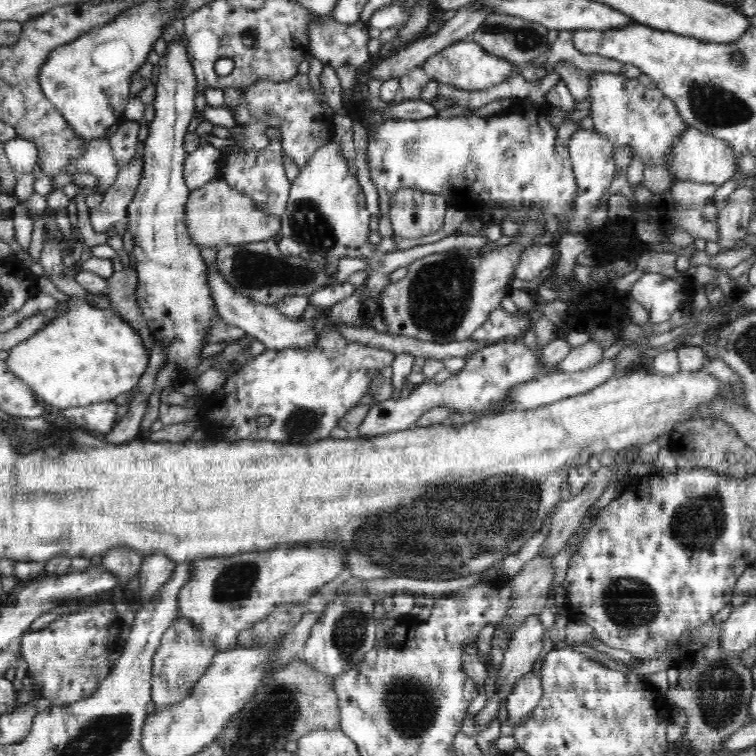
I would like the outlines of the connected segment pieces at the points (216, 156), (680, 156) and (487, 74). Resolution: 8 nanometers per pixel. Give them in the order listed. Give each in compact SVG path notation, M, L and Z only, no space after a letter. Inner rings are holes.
M201 145L185 156L185 185L196 190L218 177L221 152L212 145Z
M689 128L676 144L672 154L672 177L675 180L688 180L720 187L728 180L739 176L739 158L725 140L702 133L696 128Z
M470 37L440 49L434 56L430 56L430 60L423 62L422 68L431 80L466 89L469 92L488 92L489 88L494 88L496 84L506 82L508 78L519 73L514 64L489 54L477 41L471 41Z

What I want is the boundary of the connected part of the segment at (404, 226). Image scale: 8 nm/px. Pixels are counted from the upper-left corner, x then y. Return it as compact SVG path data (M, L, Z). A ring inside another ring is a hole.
M398 189L389 202L393 234L400 238L420 238L434 234L444 226L444 214L450 206L440 195L428 191Z

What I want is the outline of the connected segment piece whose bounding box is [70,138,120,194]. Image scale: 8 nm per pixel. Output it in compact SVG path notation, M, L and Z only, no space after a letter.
M107 138L88 140L85 144L85 153L70 161L71 167L76 167L74 170L92 174L98 180L93 191L102 194L113 187L120 170Z

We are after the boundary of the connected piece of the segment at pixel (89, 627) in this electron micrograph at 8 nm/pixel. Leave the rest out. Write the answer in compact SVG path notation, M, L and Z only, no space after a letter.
M102 596L97 603L71 604L70 609L42 630L24 632L20 638L20 650L22 658L28 663L28 676L32 678L34 687L40 689L40 696L50 700L54 706L89 697L113 667L108 657L121 639L116 633L121 623L114 603Z

